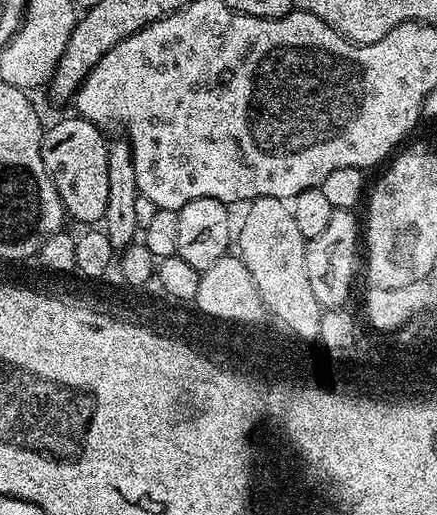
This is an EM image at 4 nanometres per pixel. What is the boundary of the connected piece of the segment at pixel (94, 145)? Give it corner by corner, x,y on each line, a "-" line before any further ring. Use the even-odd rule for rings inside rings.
71,115
56,121
52,126
43,130
40,138
42,163
48,172
48,178
54,183
58,195
64,204
65,214
76,221
81,221
81,226
88,227
93,223
103,222
106,211
106,186
110,184
106,175
106,159
108,158
108,141
103,137
101,126
94,121
87,121
85,117

